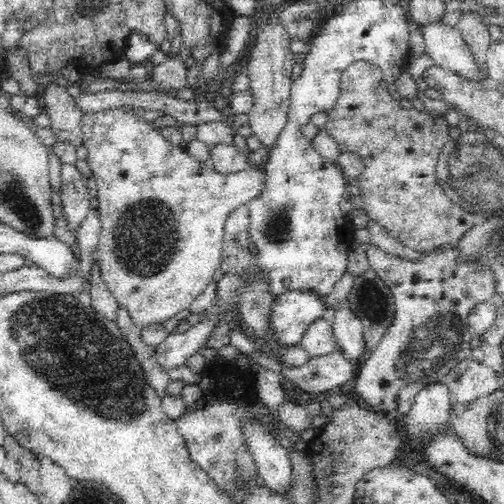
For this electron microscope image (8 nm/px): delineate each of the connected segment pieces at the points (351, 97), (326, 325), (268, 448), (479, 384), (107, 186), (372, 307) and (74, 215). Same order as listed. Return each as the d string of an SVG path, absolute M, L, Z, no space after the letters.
M365 60L350 63L342 71L338 98L327 110L327 122L322 128L337 142L337 150L342 156L345 153L357 154L365 164L358 174L358 184L360 198L366 202L364 211L368 212L368 218L386 228L390 237L394 237L402 246L422 254L441 246L456 244L474 224L473 213L447 197L435 179L437 158L443 149L443 142L449 137L448 128L444 116L440 116L438 122L438 113L402 108L400 101L396 102L388 94L388 81L384 79L381 68Z
M331 317L320 318L310 324L300 343L310 359L327 355L336 349L337 342L333 335Z
M248 421L241 426L247 451L257 466L258 476L268 488L285 496L293 483L290 453L276 442L272 433L258 421Z
M467 359L458 362L448 375L444 378L443 383L449 388L450 400L467 404L471 396L476 394L486 394L489 385L496 388L502 386L502 382L497 380L496 372L478 361L468 361Z
M122 108L108 109L106 112L87 112L82 117L83 145L87 148L87 163L92 171L92 177L96 178L98 193L98 216L102 222L100 228L100 240L98 246L92 254L92 260L98 262L98 268L102 272L101 278L112 291L112 296L116 298L120 308L128 310L133 317L133 322L140 325L140 328L150 326L150 323L162 323L173 318L179 313L186 311L192 305L192 302L199 294L204 292L204 288L213 280L213 276L218 272L221 262L223 226L228 215L239 204L248 203L249 200L258 194L258 190L262 188L262 182L265 174L259 167L249 166L248 168L235 173L221 173L215 171L208 164L202 164L200 160L192 157L184 148L172 148L170 150L170 142L152 126L152 120L144 120L132 112L126 112Z
M369 268L356 276L350 290L348 308L362 321L364 357L368 356L382 340L395 318L395 301L386 283Z
M73 164L61 165L61 204L63 214L70 231L76 234L76 228L86 218L90 210L88 179Z

